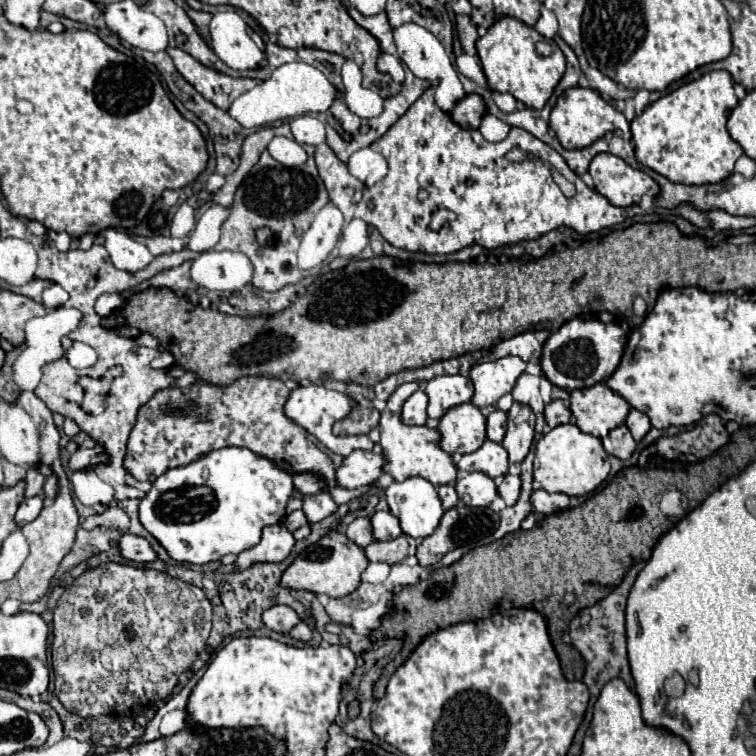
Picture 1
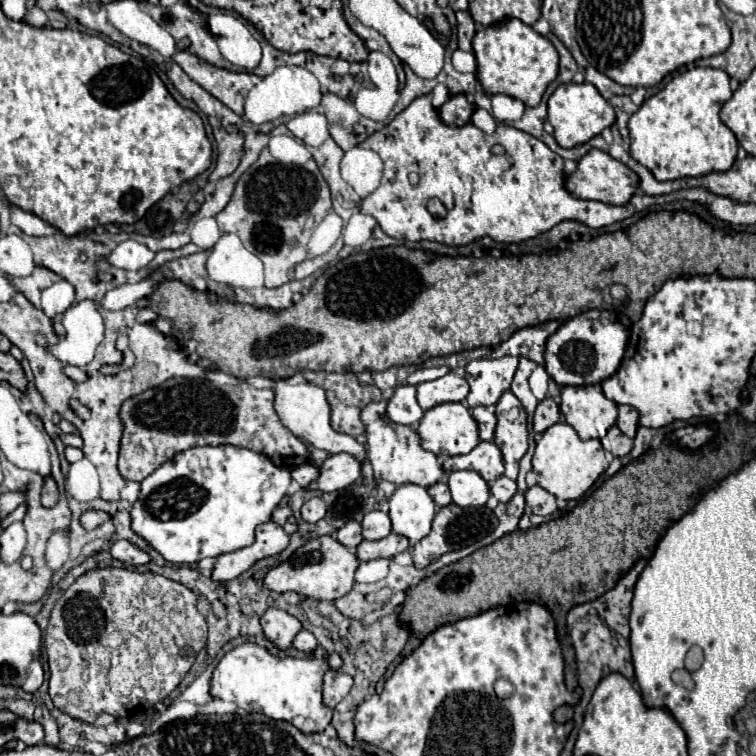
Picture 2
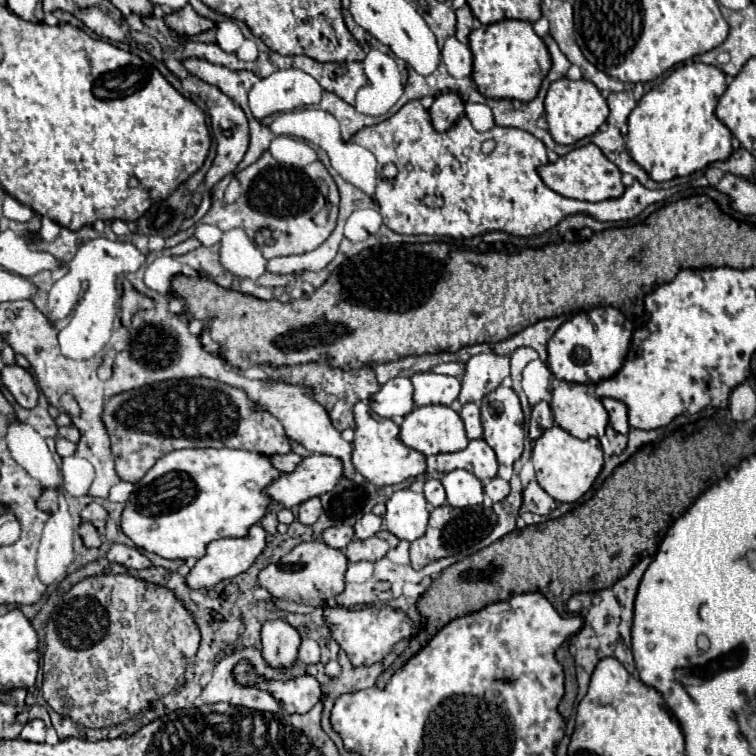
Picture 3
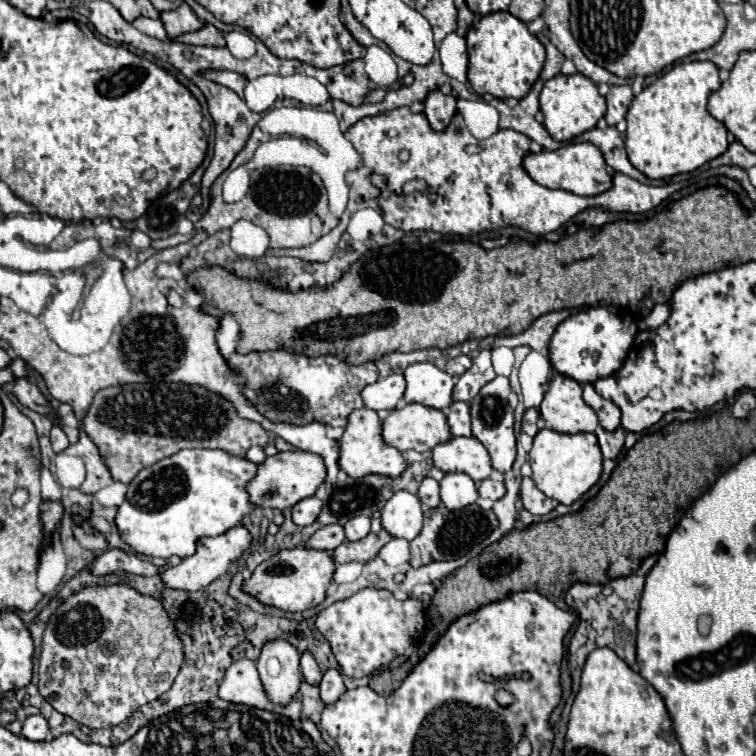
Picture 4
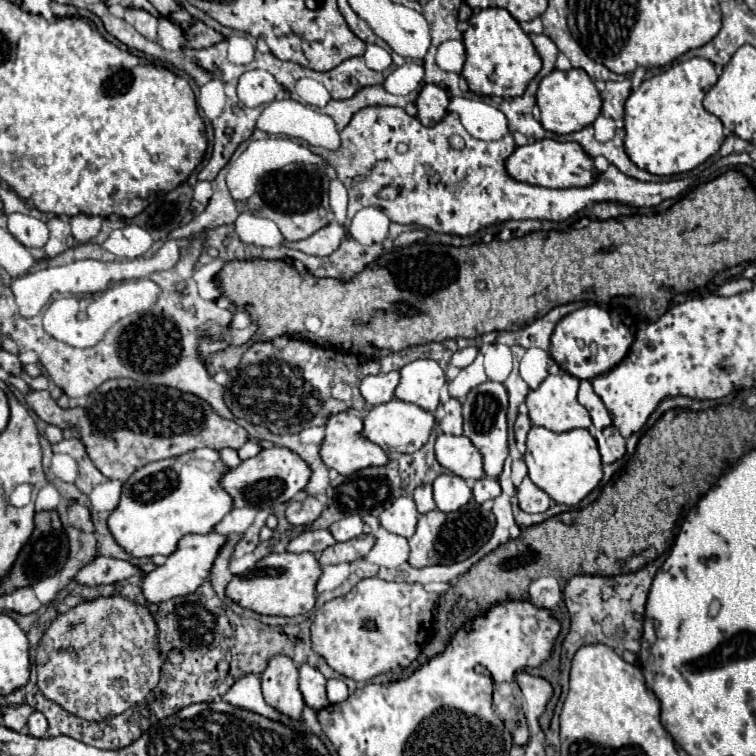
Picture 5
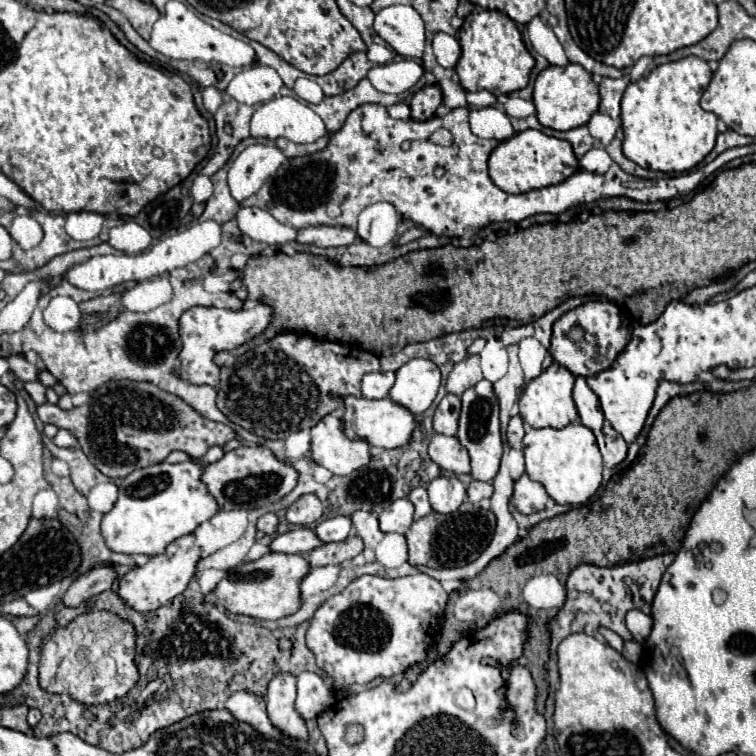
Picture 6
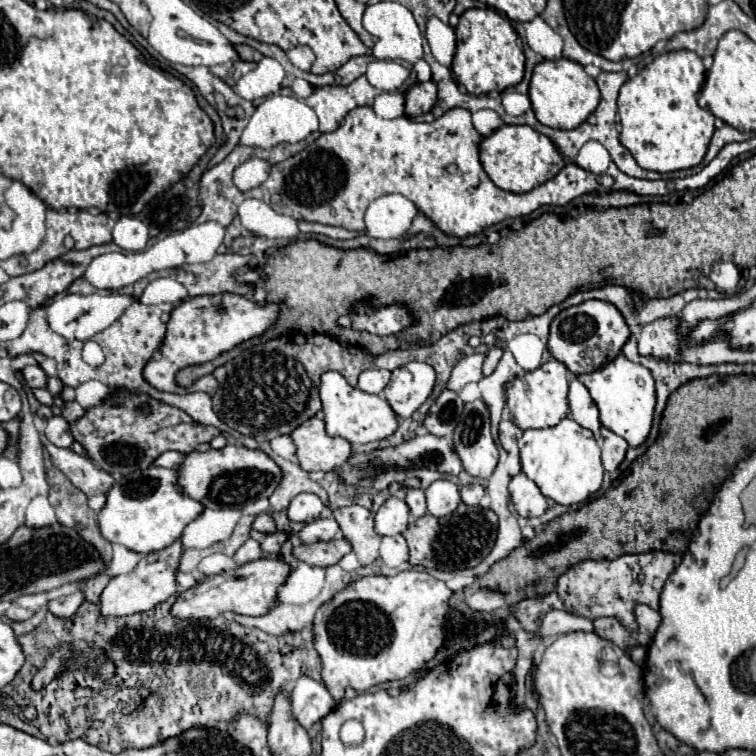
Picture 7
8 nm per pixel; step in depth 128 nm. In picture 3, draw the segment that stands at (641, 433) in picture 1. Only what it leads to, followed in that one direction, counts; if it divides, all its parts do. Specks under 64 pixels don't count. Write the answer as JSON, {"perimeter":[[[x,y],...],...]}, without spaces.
{"perimeter":[[[602,398],[604,408],[608,410],[610,416],[610,424],[616,432],[620,434],[628,434],[630,426],[628,426],[628,406],[620,400],[612,400],[612,398]]]}

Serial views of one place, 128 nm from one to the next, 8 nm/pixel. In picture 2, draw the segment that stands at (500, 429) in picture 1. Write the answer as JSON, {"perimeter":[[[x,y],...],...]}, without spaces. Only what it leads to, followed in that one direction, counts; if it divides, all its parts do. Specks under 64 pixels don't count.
{"perimeter":[[[486,406],[484,408],[474,408],[472,416],[474,416],[474,420],[478,422],[478,428],[480,428],[480,440],[492,442],[494,432],[496,432],[496,414],[494,414],[494,410],[490,410]]]}

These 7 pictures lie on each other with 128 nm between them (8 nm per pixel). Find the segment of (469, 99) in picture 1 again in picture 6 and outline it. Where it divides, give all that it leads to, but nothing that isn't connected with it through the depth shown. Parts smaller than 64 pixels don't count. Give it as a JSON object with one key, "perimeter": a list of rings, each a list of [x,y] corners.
{"perimeter":[[[436,84],[420,88],[412,100],[410,100],[410,110],[414,120],[430,120],[434,118],[438,106],[442,104],[442,90]]]}

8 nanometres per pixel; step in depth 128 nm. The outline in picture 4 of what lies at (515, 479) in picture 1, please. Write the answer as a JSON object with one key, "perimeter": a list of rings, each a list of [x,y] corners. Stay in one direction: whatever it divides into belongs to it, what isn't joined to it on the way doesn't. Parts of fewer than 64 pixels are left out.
{"perimeter":[[[482,480],[480,484],[478,484],[478,492],[480,492],[480,496],[482,498],[490,498],[490,500],[500,500],[502,496],[504,496],[504,492],[506,492],[506,488],[504,488],[504,482],[494,482],[494,480]]]}

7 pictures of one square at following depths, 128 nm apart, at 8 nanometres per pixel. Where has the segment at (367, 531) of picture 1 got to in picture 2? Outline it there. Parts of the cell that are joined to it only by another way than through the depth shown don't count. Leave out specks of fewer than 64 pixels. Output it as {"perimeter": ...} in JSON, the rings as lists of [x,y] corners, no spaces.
{"perimeter":[[[348,522],[338,530],[338,542],[342,542],[346,548],[354,550],[364,538],[362,538],[362,524],[360,522]]]}

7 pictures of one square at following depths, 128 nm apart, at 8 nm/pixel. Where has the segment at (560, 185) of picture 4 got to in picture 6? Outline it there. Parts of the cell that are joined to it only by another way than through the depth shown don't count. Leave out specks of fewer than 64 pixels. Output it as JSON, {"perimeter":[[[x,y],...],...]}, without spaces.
{"perimeter":[[[524,130],[516,134],[512,140],[504,140],[494,148],[488,160],[488,168],[490,178],[494,180],[496,186],[500,186],[504,192],[520,194],[534,188],[564,182],[566,178],[578,172],[578,158],[572,152],[572,144],[568,144],[568,140],[558,140],[538,130]]]}

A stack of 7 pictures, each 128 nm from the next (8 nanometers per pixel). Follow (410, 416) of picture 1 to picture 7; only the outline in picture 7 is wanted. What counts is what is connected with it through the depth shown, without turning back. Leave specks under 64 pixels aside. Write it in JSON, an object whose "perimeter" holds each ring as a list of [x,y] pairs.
{"perimeter":[[[378,368],[364,370],[360,374],[358,388],[362,392],[368,392],[368,394],[382,394],[386,384],[390,382],[390,376],[392,376],[392,372],[388,372],[388,370],[378,370]]]}

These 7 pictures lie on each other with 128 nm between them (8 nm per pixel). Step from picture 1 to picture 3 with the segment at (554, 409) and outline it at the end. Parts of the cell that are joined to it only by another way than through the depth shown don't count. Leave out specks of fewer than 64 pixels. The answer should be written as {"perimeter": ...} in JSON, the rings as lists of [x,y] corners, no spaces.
{"perimeter":[[[540,402],[532,408],[532,418],[530,418],[530,430],[528,430],[528,436],[532,440],[540,438],[548,428],[554,426],[554,414],[550,410],[550,404],[548,402]]]}

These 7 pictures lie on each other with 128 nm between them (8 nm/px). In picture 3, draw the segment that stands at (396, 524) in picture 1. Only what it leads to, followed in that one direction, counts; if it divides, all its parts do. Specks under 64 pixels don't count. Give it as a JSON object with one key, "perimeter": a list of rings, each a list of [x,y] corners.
{"perimeter":[[[364,514],[356,524],[354,524],[354,530],[356,530],[356,538],[360,540],[366,540],[370,536],[374,536],[376,532],[380,532],[380,526],[382,526],[382,516],[376,516],[376,514]]]}

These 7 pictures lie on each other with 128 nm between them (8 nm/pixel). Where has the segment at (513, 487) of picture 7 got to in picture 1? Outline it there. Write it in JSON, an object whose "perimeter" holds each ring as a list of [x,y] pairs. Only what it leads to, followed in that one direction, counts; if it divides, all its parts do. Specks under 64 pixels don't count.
{"perimeter":[[[534,490],[530,502],[536,512],[542,512],[546,516],[570,508],[570,498],[566,494],[550,494],[546,490]]]}

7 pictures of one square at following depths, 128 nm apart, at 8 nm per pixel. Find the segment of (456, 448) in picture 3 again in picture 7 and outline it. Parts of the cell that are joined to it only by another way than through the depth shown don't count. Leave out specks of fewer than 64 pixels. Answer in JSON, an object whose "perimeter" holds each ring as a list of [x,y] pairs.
{"perimeter":[[[326,372],[322,376],[320,392],[322,412],[326,416],[326,432],[330,436],[346,438],[350,444],[368,444],[380,442],[398,430],[398,416],[382,396],[366,394],[358,388],[352,388],[338,372]]]}

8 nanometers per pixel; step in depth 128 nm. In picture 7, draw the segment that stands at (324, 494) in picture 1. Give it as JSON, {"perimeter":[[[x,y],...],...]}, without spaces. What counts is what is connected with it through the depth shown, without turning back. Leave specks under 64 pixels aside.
{"perimeter":[[[298,494],[290,506],[288,506],[288,518],[290,522],[302,522],[308,524],[324,514],[324,504],[316,494]]]}

